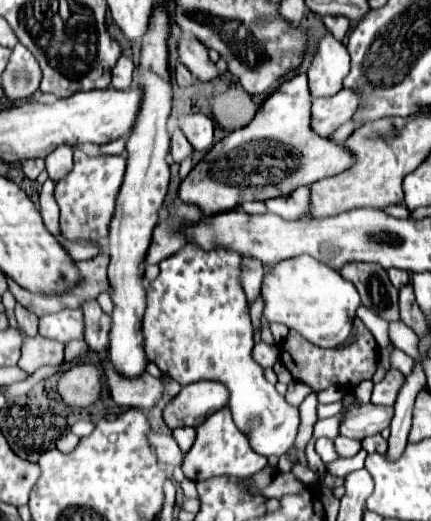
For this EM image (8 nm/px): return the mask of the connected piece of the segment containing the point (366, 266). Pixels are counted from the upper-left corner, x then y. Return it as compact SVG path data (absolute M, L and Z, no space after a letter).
M347 262L339 268L339 274L353 282L363 306L381 316L383 320L399 320L397 288L389 282L387 270L373 262Z

